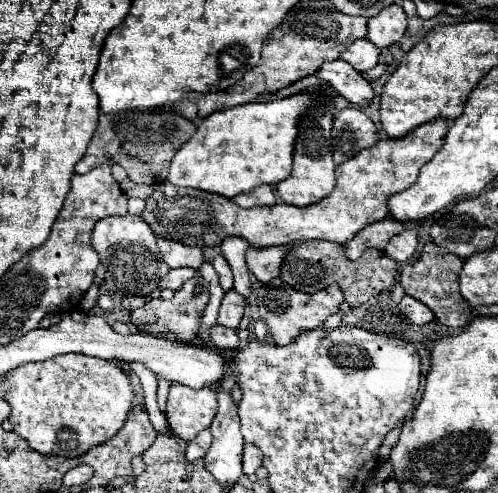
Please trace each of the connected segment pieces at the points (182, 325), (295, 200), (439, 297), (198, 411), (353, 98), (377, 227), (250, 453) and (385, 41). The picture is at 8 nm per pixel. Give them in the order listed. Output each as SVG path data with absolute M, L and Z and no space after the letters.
M202 275L192 277L190 281L186 281L182 285L182 289L176 291L176 295L170 301L162 301L162 299L152 299L148 301L144 307L136 309L130 313L130 321L138 321L144 323L146 321L146 333L148 335L176 335L180 339L192 339L200 328L200 321L202 321L202 313L206 309L210 301L210 291L206 281L202 279Z
M312 111L300 125L300 135L296 139L296 151L294 151L294 169L288 179L284 179L278 185L272 185L274 195L288 203L288 205L298 205L306 207L312 203L318 203L326 195L332 193L336 185L336 175L334 175L334 161L332 161L332 149L330 149L330 139L326 139L326 131L332 127L330 115L322 111Z
M426 243L418 255L418 259L414 263L406 263L402 273L400 273L400 285L404 287L406 295L418 299L420 303L424 303L430 311L434 311L434 317L452 329L462 329L468 325L470 319L470 305L468 301L460 295L458 289L458 275L462 269L464 261L454 255L448 253L444 247L438 247L434 243Z
M172 383L166 403L166 417L172 431L190 441L198 431L206 429L218 411L214 389L190 389L186 385Z
M342 59L324 63L318 71L320 79L330 83L344 99L348 99L356 107L368 107L374 99L374 91L370 83Z
M382 219L382 221L370 223L346 245L346 257L354 261L360 257L362 251L366 251L370 247L384 251L388 241L402 231L404 231L404 225L394 219Z
M246 443L244 445L244 473L254 475L260 465L262 465L262 451L256 445Z
M390 5L378 13L378 17L368 19L368 35L366 39L376 47L384 49L400 41L408 25L404 9L400 5Z

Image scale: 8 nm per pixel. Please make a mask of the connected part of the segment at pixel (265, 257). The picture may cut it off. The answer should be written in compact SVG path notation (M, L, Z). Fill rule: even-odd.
M248 247L246 267L260 283L268 283L280 275L280 263L286 251L288 247L266 247L266 249Z

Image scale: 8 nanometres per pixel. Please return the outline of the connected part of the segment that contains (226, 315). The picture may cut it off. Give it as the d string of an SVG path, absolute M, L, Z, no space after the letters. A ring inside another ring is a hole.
M228 291L224 295L220 311L218 311L218 323L224 327L230 327L230 329L236 329L242 319L242 313L244 313L244 303L246 303L246 299L240 293Z

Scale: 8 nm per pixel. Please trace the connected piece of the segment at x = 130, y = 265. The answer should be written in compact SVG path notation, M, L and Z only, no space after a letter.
M110 215L100 219L92 231L92 243L100 255L100 261L106 265L104 289L114 297L136 297L152 293L158 287L158 281L170 271L170 267L160 259L156 235L142 217Z

